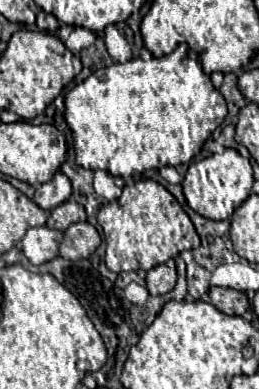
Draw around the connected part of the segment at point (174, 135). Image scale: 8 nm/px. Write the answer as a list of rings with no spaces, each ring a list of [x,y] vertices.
[[[181,43],[173,53],[165,55],[165,57],[151,57],[149,61],[143,61],[141,57],[137,59],[131,59],[127,63],[113,63],[109,67],[103,67],[95,73],[91,73],[83,83],[79,83],[77,87],[73,87],[67,95],[65,95],[65,121],[73,133],[73,141],[75,141],[75,153],[77,153],[77,165],[85,167],[85,169],[103,169],[103,171],[109,171],[111,175],[119,175],[119,177],[125,177],[125,175],[135,175],[135,173],[143,173],[147,169],[161,169],[165,165],[181,165],[181,163],[189,163],[203,147],[205,139],[221,125],[221,121],[225,119],[227,115],[227,105],[225,105],[225,99],[223,95],[211,85],[211,79],[209,75],[203,73],[201,69],[201,63],[197,59],[197,55],[191,53],[191,49]]]

